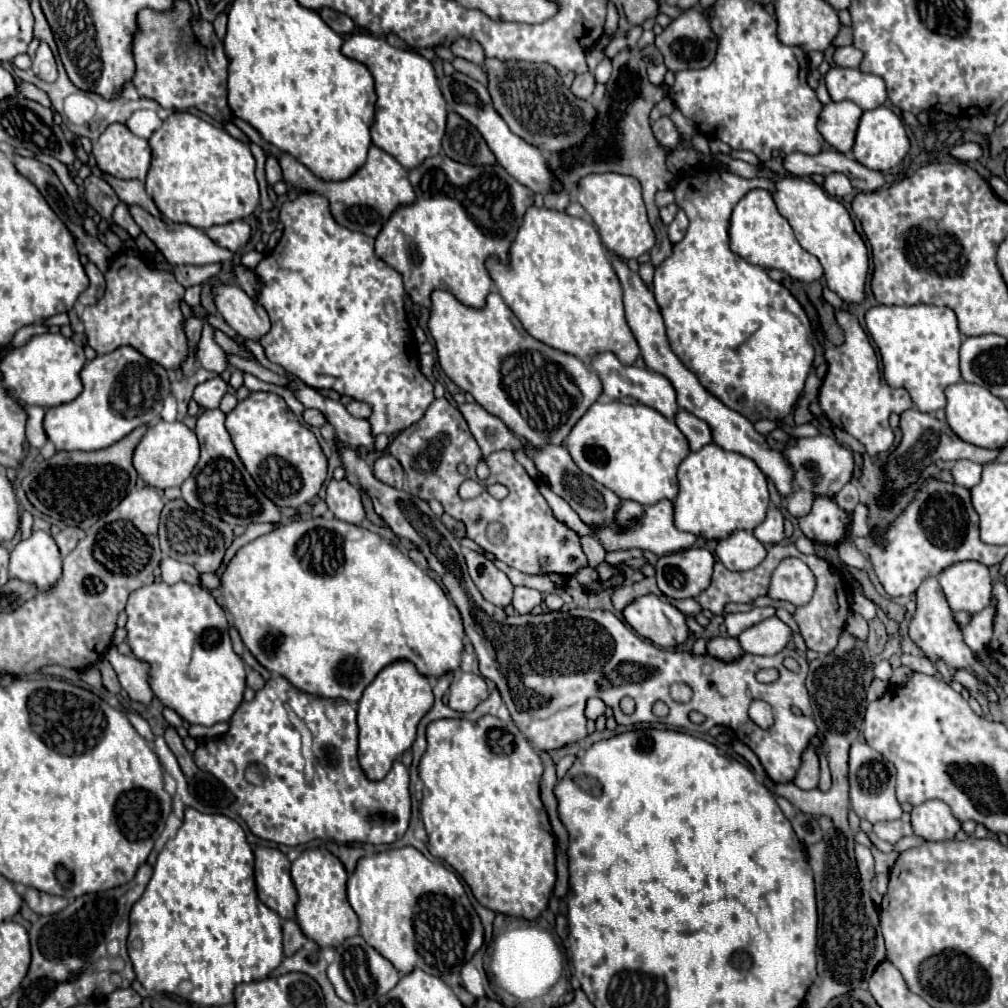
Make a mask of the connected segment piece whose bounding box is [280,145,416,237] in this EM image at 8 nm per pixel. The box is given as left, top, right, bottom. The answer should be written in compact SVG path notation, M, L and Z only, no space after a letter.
M376 145L370 147L366 165L346 181L322 181L286 153L280 155L280 167L284 173L284 181L288 185L292 185L298 191L314 191L314 193L326 195L330 199L332 215L340 225L352 231L366 233L370 237L376 237L380 233L388 217L392 217L392 213L400 205L410 205L412 201L416 201L416 193L412 189L412 183L408 181L408 171L392 155L384 153Z

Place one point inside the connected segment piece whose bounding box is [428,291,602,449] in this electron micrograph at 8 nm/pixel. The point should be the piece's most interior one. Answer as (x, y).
(539, 392)

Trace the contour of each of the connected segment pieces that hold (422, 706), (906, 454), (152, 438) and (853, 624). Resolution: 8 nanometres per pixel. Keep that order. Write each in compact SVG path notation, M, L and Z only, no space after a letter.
M396 661L384 667L364 689L364 695L358 701L358 761L370 781L382 781L392 769L394 761L398 761L402 753L412 747L416 727L430 711L432 703L434 697L430 681L422 677L408 661Z
M908 409L900 415L900 429L902 429L902 443L898 449L894 449L888 457L888 467L886 467L886 473L888 473L888 479L892 479L892 483L888 483L888 491L892 489L902 489L906 485L910 485L912 481L916 481L916 477L920 475L920 471L942 459L942 461L958 461L958 459L970 459L970 461L976 461L976 463L990 463L996 459L998 451L992 451L992 449L982 449L982 447L976 447L976 445L970 445L966 441L962 441L958 435L952 433L952 429L938 421L934 415L928 415L928 413L920 413L916 409Z
M158 421L156 425L148 427L146 435L134 449L134 467L138 471L138 477L148 485L156 489L168 489L168 487L180 487L190 477L194 465L198 463L198 457L200 451L194 431L190 431L180 421L174 423Z
M851 611L845 625L846 631L854 638L865 641L868 636L868 622L857 612Z

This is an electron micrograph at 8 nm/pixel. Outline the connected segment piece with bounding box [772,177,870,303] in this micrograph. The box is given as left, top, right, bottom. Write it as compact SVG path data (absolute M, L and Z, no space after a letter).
M784 177L782 181L778 181L776 193L772 197L782 217L786 217L792 225L800 245L820 259L828 289L846 303L862 303L866 297L866 275L870 265L868 249L862 237L856 233L844 205L828 195L820 185L792 177Z

